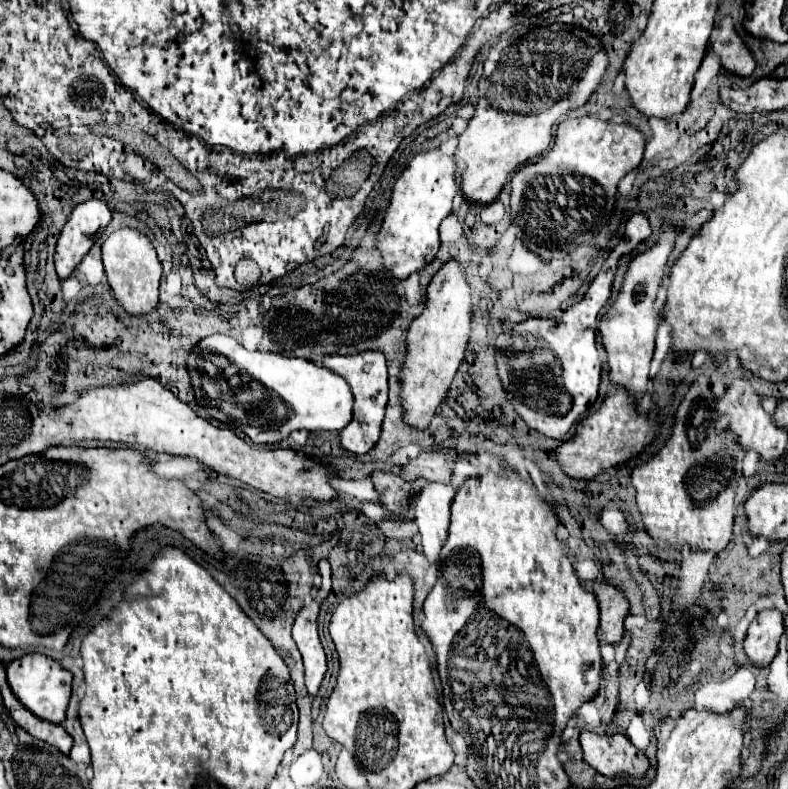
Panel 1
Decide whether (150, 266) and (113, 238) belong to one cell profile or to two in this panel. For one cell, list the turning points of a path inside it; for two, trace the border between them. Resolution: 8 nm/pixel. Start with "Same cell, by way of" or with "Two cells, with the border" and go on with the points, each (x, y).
Same cell, by way of (128, 253)

